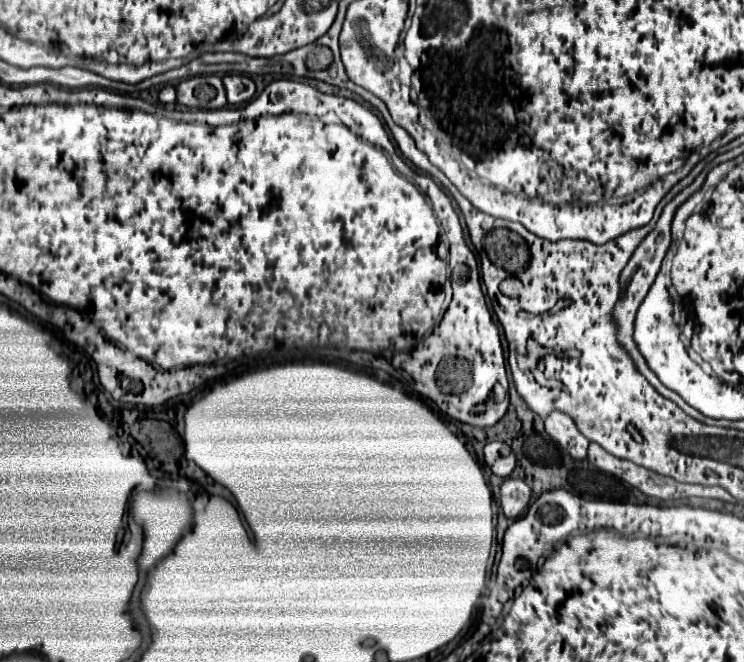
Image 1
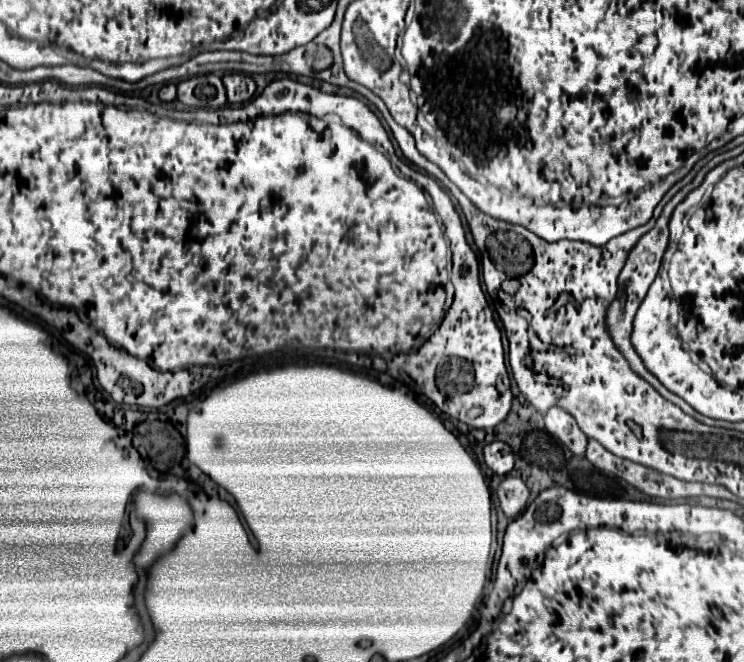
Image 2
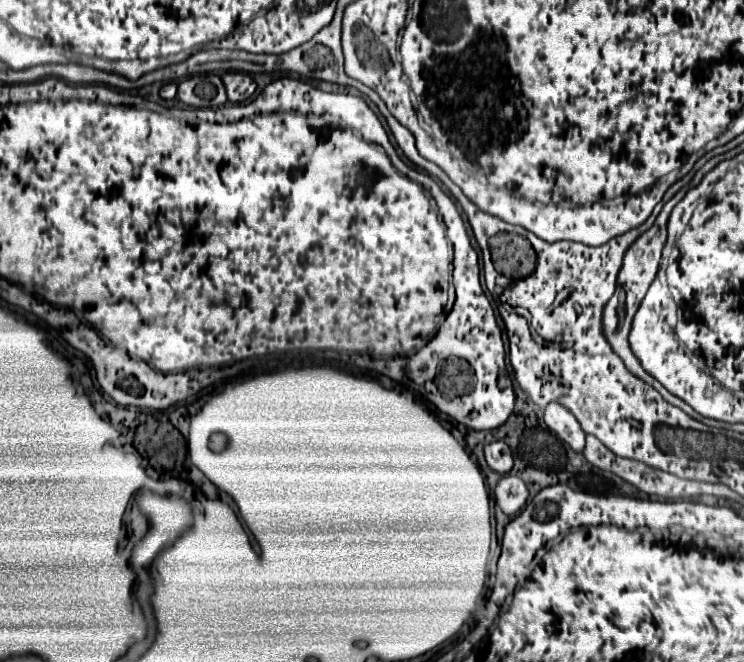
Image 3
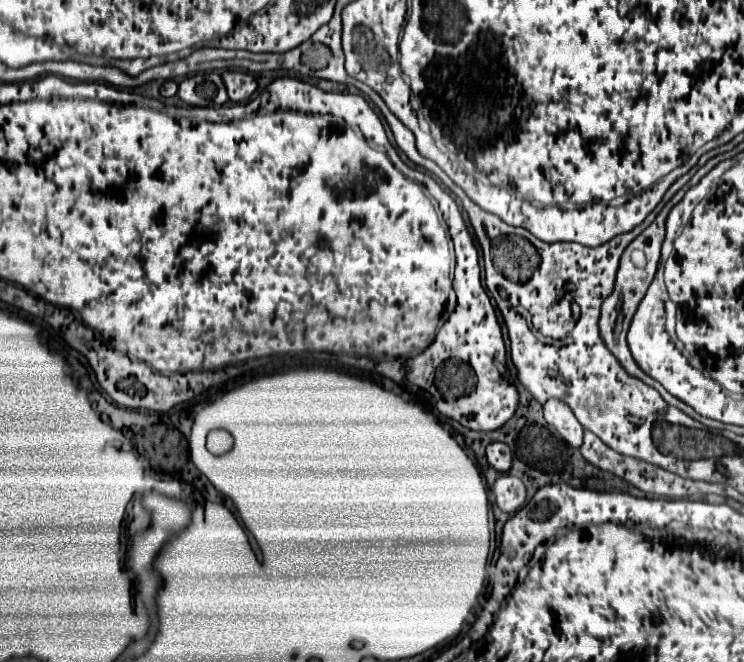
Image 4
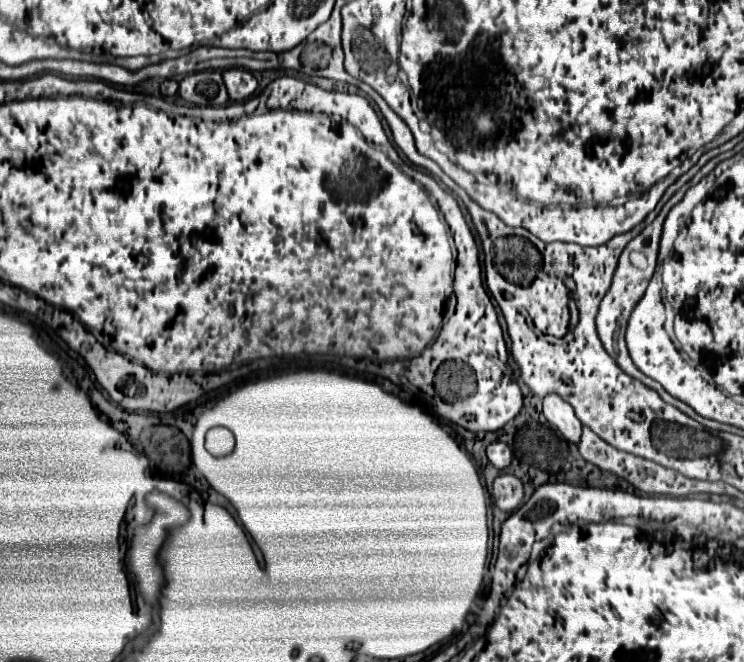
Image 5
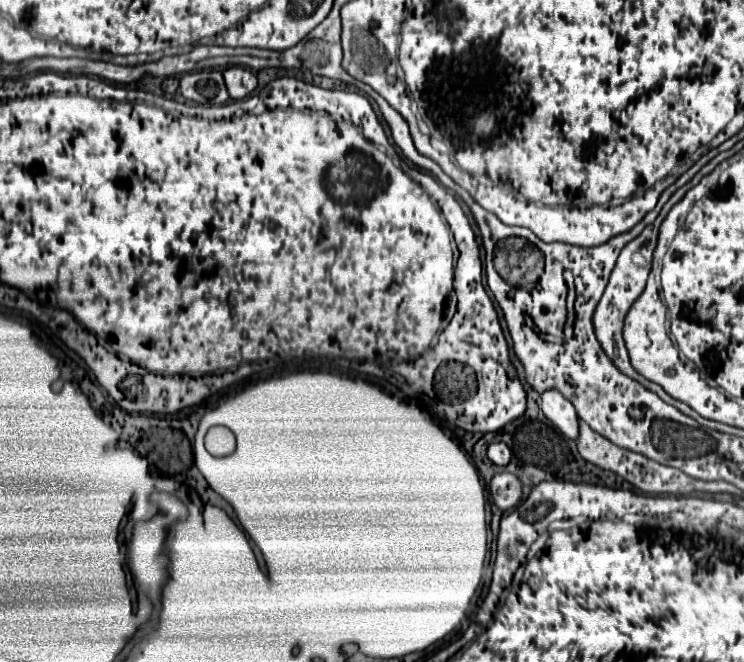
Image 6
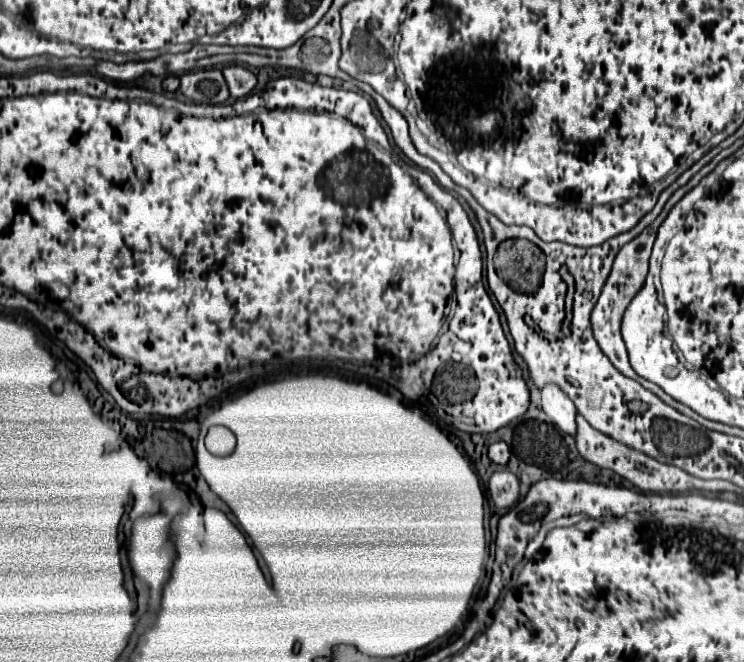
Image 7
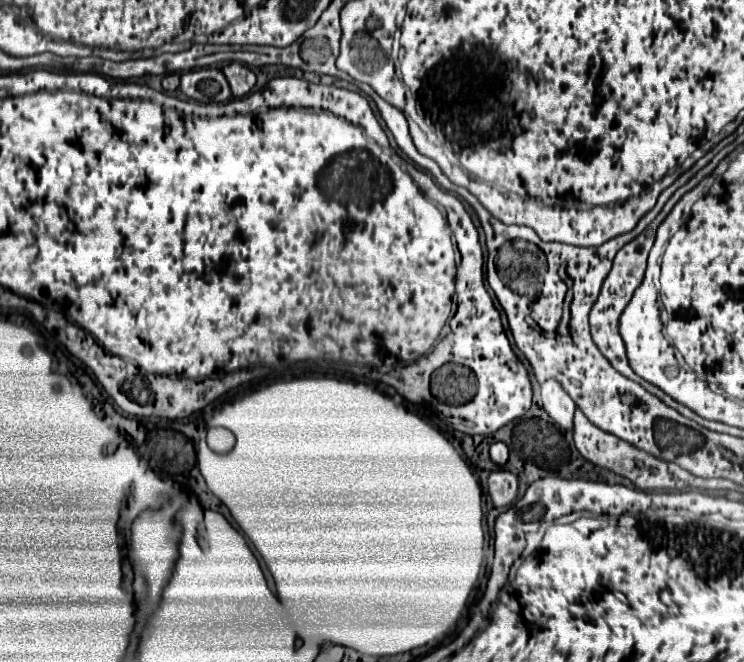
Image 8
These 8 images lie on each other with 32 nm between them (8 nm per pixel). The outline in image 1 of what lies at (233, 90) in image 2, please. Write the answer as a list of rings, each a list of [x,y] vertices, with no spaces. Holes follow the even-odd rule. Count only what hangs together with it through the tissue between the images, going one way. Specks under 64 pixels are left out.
[[[226,74],[222,78],[222,82],[226,86],[228,104],[244,104],[256,92],[256,86],[254,86],[252,78],[246,76],[246,74]]]

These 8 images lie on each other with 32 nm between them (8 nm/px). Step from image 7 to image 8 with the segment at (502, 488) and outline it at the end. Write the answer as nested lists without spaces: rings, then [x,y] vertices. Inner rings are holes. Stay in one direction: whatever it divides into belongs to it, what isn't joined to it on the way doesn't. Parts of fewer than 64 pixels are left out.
[[[494,470],[488,478],[488,494],[498,508],[512,504],[518,494],[518,478],[508,470]]]

